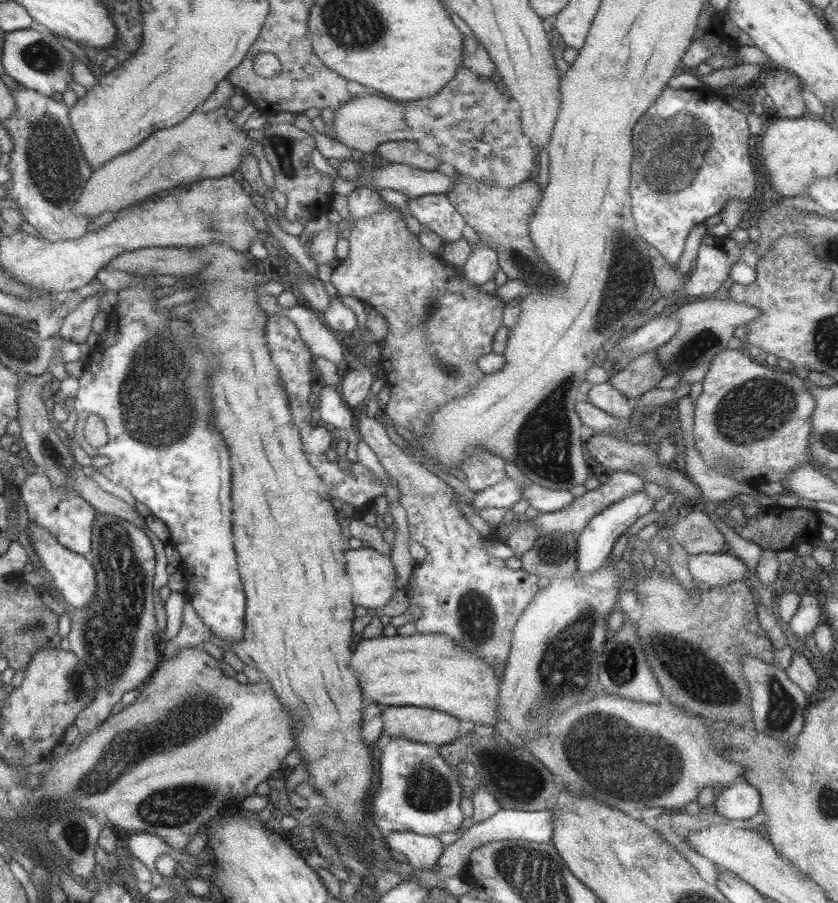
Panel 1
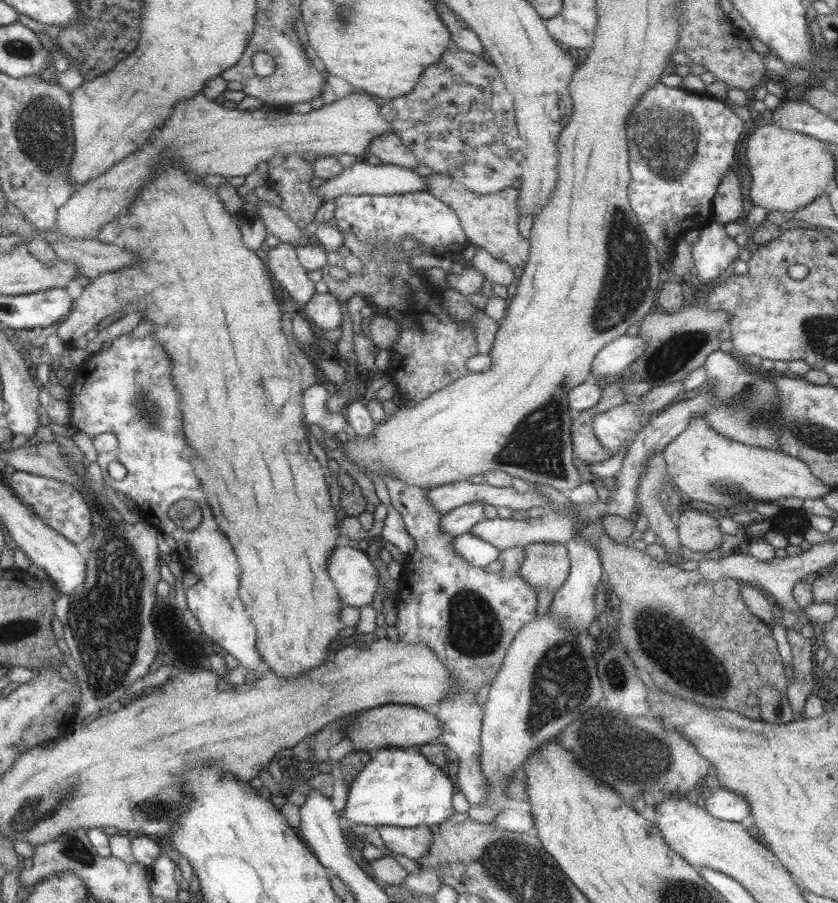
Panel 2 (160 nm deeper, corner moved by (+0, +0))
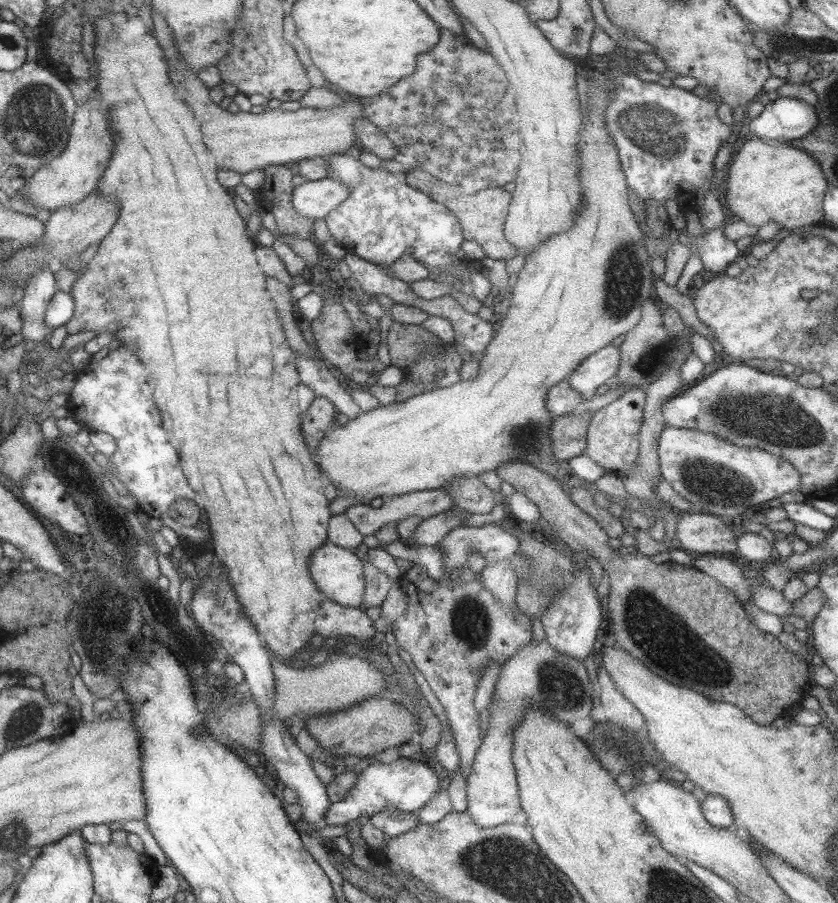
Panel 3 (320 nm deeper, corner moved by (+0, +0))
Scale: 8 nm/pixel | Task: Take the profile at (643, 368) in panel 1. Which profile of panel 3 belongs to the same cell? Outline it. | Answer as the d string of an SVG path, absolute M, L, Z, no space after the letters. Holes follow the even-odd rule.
M593 412L559 415L552 418L548 437L557 461L567 460L583 452L588 420Z

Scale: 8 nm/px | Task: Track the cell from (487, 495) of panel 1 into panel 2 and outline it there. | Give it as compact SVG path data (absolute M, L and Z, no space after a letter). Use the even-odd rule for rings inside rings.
M481 502L466 503L441 515L441 520L439 520L441 533L449 537L468 533L477 522L486 518L483 508L485 504Z

